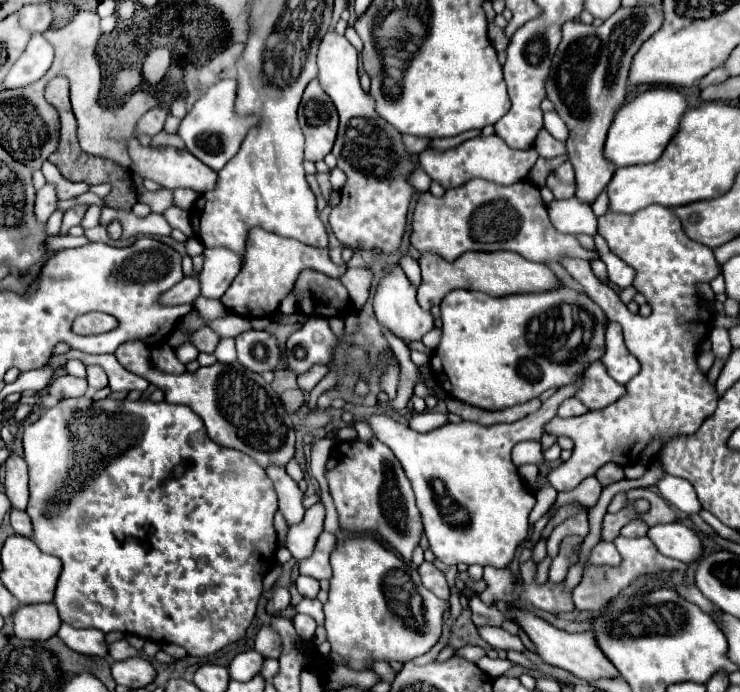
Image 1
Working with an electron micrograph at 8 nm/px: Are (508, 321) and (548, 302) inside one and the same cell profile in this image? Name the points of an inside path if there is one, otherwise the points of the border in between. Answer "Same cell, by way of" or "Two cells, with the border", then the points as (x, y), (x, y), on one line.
Same cell, by way of (526, 312)

